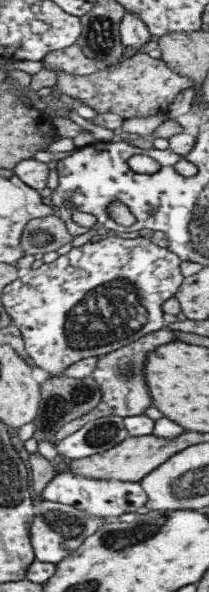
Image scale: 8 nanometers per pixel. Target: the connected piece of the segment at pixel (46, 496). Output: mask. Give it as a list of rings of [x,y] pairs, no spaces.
[[[65,468],[60,475],[53,477],[46,484],[39,496],[45,501],[73,505],[73,507],[83,510],[85,515],[99,516],[101,519],[118,517],[121,513],[136,512],[139,515],[148,512],[144,506],[147,497],[138,482],[83,478],[77,474],[68,473]]]

